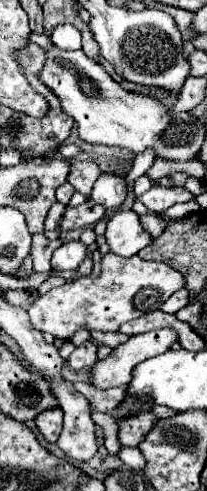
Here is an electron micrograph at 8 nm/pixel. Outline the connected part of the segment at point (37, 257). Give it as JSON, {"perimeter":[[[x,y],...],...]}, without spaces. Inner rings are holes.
{"perimeter":[[[43,233],[32,235],[31,257],[33,262],[33,271],[35,273],[45,273],[50,271],[50,260],[56,248],[62,245],[60,239],[57,244],[49,244]]]}

